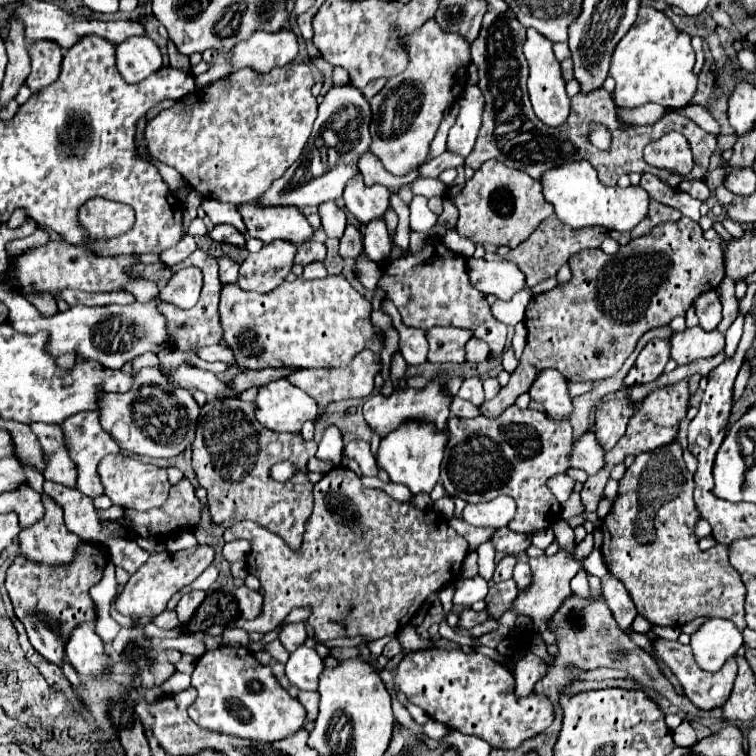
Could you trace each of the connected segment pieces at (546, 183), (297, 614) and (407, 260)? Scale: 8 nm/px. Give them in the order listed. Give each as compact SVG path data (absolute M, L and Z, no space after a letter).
M572 161L552 167L544 171L540 183L544 199L554 205L554 213L558 215L558 219L572 229L602 225L610 231L628 233L646 217L648 211L648 193L640 185L630 185L626 189L606 187L598 181L598 173L588 161Z
M296 607L296 609L290 611L290 615L288 615L284 621L290 621L290 623L296 623L296 621L306 623L306 619L310 617L310 613L312 613L310 607Z
M430 237L426 247L420 253L410 253L408 251L398 261L384 261L382 271L384 271L384 275L382 275L380 283L378 283L378 287L386 291L388 299L396 305L396 309L400 311L402 321L406 325L420 327L420 329L430 329L430 327L436 327L436 325L442 325L442 327L448 327L448 325L466 327L466 329L474 331L474 337L480 337L490 345L492 355L502 353L504 343L506 343L506 325L502 321L494 319L494 315L490 313L490 305L488 305L486 297L480 295L480 291L476 291L476 287L472 287L472 283L470 283L470 279L466 275L464 257L450 251L450 249L446 249L438 237Z

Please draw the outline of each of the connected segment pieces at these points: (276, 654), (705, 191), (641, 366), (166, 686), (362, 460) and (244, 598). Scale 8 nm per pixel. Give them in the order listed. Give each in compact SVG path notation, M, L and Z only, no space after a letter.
M274 639L272 643L268 643L268 645L264 645L264 651L266 653L270 653L276 661L280 661L280 663L286 663L288 661L288 651L282 647L282 643L278 641L278 639Z
M684 179L680 185L678 185L680 191L686 191L688 195L692 195L694 199L700 199L700 201L706 201L710 197L710 189L706 185L704 179L698 179L698 181L688 181Z
M666 339L648 341L648 345L640 351L636 363L628 371L628 375L624 377L624 385L630 387L630 385L642 385L642 383L654 381L662 373L668 359L670 357L668 357L668 341Z
M176 672L161 687L165 694L173 694L188 688L191 684L191 677L188 674Z
M360 439L351 440L344 449L344 455L354 459L360 465L364 475L368 475L368 477L378 475L378 465L376 465L376 459L372 455L370 443Z
M242 585L242 587L236 587L234 595L236 595L238 607L240 607L240 613L242 613L244 619L254 619L260 613L262 595L258 591L252 591L246 585Z

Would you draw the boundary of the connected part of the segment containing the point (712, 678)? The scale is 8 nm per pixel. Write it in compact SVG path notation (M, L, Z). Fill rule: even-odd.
M662 637L652 641L652 657L656 661L662 661L674 673L674 677L680 681L680 685L684 689L684 695L698 709L712 709L712 707L724 705L724 701L728 699L728 695L732 691L732 685L734 685L734 679L736 679L736 661L734 659L728 659L726 665L718 673L706 673L696 665L688 645L682 645L680 641L668 641L668 639L662 639Z

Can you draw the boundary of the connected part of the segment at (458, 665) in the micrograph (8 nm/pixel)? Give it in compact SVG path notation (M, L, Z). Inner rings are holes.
M414 651L394 669L384 667L380 675L390 691L404 693L406 699L422 707L430 719L450 725L460 733L482 737L494 749L516 749L524 739L544 731L554 719L552 705L542 693L516 699L512 673L480 653Z

